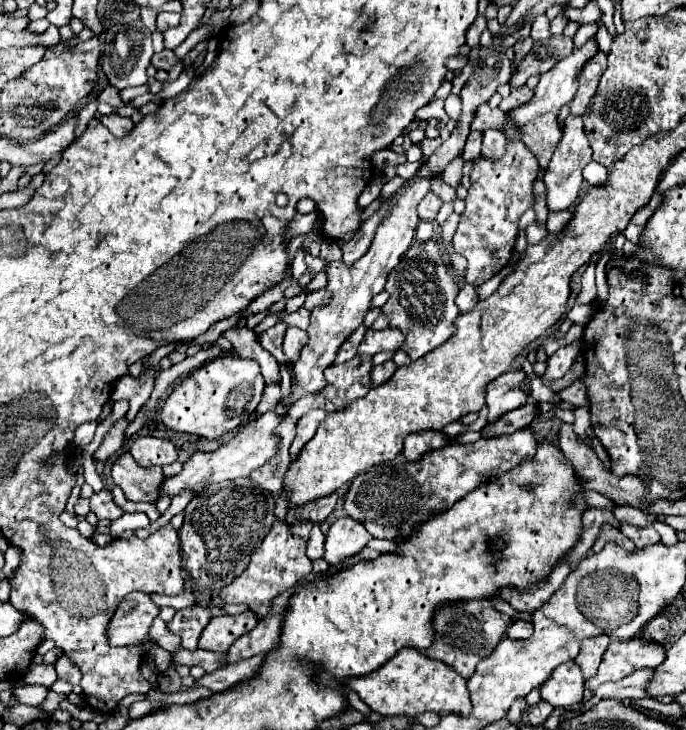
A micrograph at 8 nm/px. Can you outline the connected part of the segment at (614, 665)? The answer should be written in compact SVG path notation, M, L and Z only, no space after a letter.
M630 638L628 642L612 640L604 652L596 676L584 682L592 692L604 682L616 682L630 676L634 670L656 668L666 660L666 648L660 642L644 642L642 638Z

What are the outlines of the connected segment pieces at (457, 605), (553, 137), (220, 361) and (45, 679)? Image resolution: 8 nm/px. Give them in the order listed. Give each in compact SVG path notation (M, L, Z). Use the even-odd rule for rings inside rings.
M486 598L440 604L432 614L434 642L430 644L428 650L424 650L424 654L432 660L444 662L452 670L456 670L462 678L468 680L474 674L476 664L482 658L486 658L496 648L496 644L502 640L510 622L512 622L510 616L494 610Z
M590 38L582 48L576 48L570 56L566 56L564 60L560 60L552 70L548 70L546 74L540 76L540 84L534 90L534 98L530 102L526 102L524 106L516 108L510 112L510 122L504 130L504 134L508 136L508 140L522 140L536 156L540 170L548 168L548 162L558 146L560 140L560 126L558 126L558 112L564 104L568 104L576 90L578 90L578 74L582 70L582 66L594 56L598 54L598 42L596 38Z
M220 356L204 366L196 368L188 378L182 378L160 408L160 418L166 428L174 432L194 434L206 440L220 438L226 432L246 424L262 400L264 378L260 378L260 366L252 360L236 356Z
M32 664L28 674L24 676L24 682L26 684L42 684L46 688L50 688L54 682L56 682L56 670L54 666L48 666L48 664Z

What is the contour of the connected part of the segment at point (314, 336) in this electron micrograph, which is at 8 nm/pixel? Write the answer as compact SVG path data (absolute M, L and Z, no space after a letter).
M432 178L406 180L396 190L396 202L394 202L390 214L378 226L376 236L370 244L370 250L356 264L346 266L342 260L340 262L330 262L330 266L324 274L328 276L328 286L326 288L332 290L334 298L328 306L312 310L312 322L310 322L310 328L308 328L310 340L302 348L298 362L294 364L294 376L296 376L298 384L292 386L292 396L286 400L284 408L288 408L300 396L316 394L324 386L324 374L322 372L334 362L340 344L352 334L352 330L356 330L356 326L362 324L362 318L368 312L370 300L374 298L374 294L380 294L384 290L388 270L392 270L392 266L396 266L396 262L400 262L400 258L404 256L404 252L412 244L414 234L416 234L416 226L420 222L420 218L416 214L416 206L428 194L430 180Z

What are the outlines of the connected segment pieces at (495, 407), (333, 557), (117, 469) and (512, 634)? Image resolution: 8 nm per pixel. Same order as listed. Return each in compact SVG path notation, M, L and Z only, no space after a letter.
M510 370L486 386L486 408L490 424L496 422L502 414L526 404L526 394L520 390L524 378L526 378L524 370L518 372Z
M348 516L338 518L328 530L324 560L328 564L336 564L342 558L358 554L370 540L372 540L372 536L360 522L354 522Z
M130 452L122 454L112 466L112 480L132 502L156 502L164 482L162 468L142 468Z
M514 620L508 628L508 638L512 640L524 640L532 636L532 622L528 620Z

